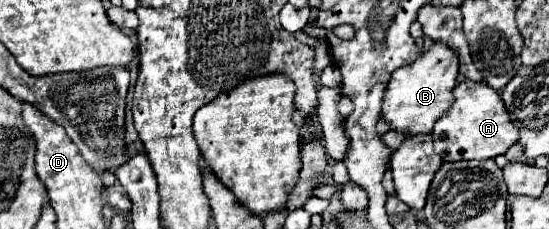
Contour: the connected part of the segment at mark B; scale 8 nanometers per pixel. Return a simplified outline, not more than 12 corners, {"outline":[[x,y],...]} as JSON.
{"outline":[[434,43],[392,73],[394,131],[432,133],[450,109],[456,51]]}

